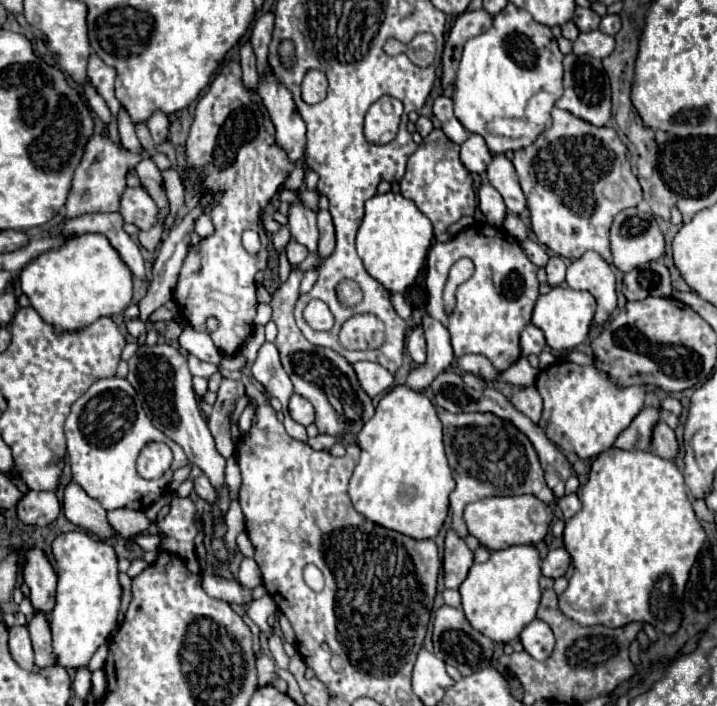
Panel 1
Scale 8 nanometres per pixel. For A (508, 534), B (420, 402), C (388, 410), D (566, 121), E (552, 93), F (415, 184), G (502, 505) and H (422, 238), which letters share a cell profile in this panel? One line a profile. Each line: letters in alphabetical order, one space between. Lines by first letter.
A G
B C
D
E
F
H

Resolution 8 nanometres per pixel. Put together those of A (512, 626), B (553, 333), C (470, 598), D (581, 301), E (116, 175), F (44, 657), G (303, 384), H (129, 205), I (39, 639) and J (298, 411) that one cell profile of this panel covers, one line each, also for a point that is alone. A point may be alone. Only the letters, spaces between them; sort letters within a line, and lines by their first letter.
A C
B D
E
F I
G
H
J

